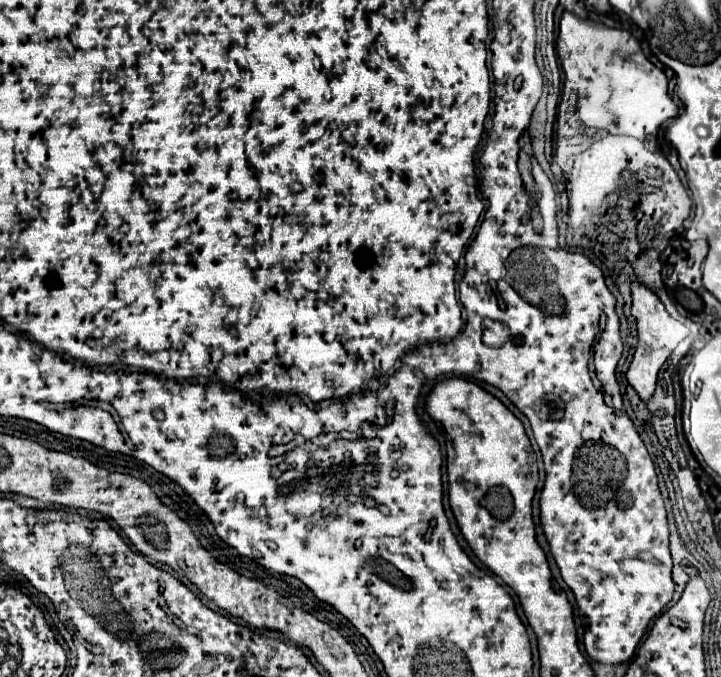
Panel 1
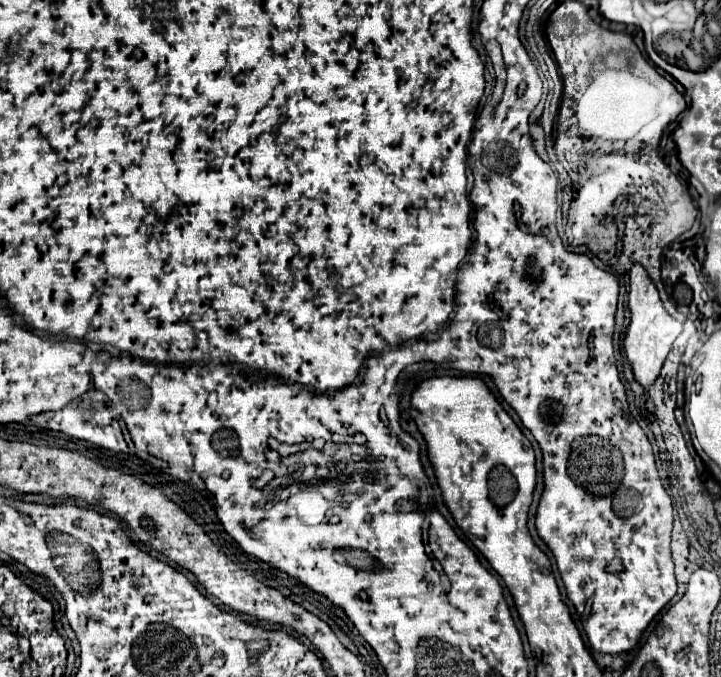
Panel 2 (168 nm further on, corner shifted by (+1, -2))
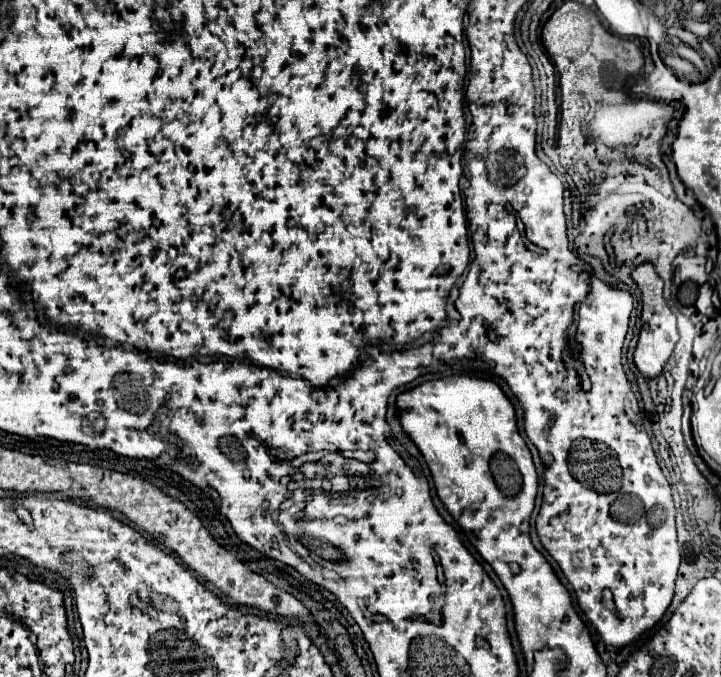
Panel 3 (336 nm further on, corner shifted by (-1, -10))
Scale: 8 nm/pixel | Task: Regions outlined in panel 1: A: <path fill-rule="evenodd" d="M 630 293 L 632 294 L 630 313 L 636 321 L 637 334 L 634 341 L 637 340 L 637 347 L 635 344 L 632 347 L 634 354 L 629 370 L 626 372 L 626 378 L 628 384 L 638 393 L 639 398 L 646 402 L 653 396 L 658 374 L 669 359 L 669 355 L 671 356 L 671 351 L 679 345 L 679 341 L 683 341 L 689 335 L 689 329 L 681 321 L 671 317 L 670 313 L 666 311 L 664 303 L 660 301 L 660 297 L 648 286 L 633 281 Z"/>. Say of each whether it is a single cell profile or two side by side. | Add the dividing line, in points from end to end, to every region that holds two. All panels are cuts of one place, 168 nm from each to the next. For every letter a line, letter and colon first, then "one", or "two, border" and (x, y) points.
A: one

